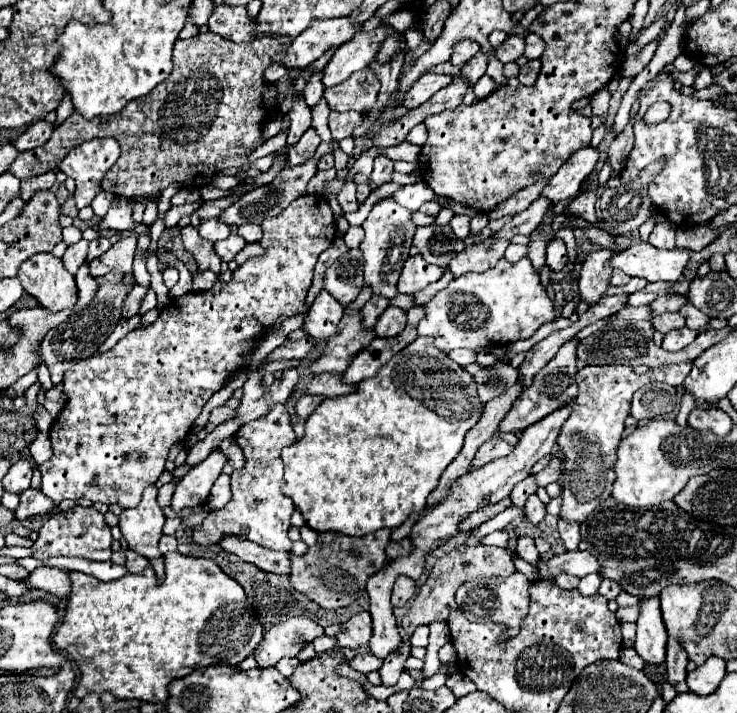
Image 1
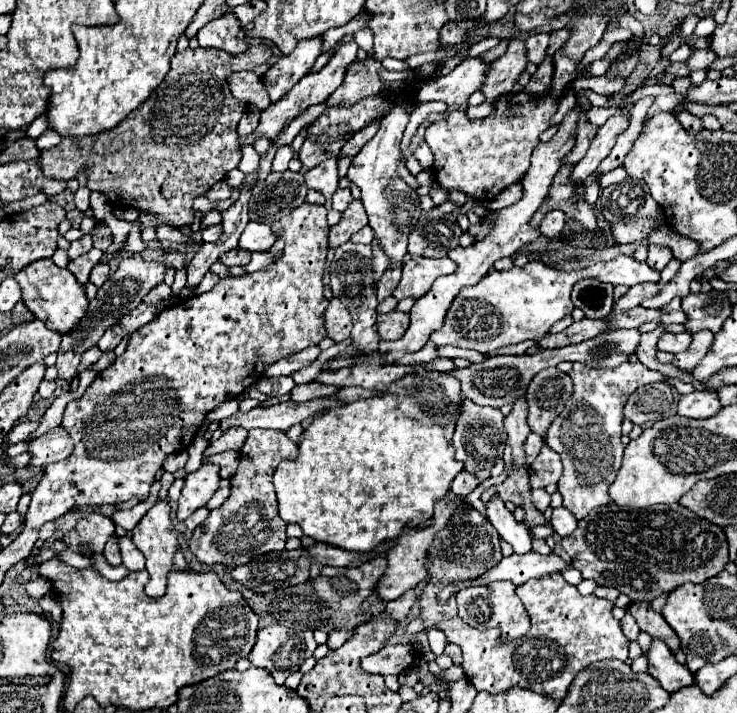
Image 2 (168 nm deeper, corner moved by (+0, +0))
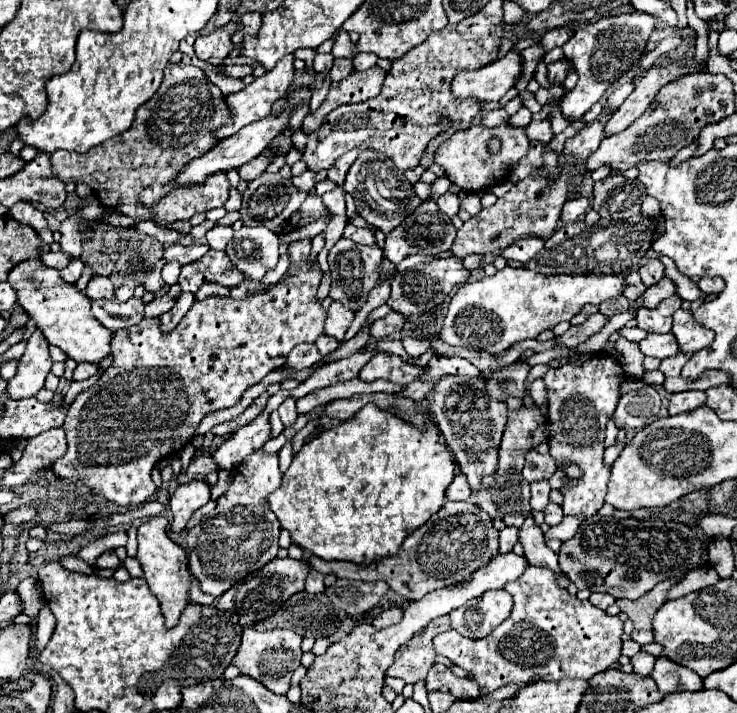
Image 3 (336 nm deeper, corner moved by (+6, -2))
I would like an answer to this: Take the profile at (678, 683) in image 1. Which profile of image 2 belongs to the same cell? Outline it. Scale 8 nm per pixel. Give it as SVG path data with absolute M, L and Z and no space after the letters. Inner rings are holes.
M635 602L631 606L631 614L633 614L633 618L637 620L637 624L639 624L639 628L643 632L649 632L651 636L661 638L671 648L671 652L679 652L681 650L681 640L669 628L669 624L663 620L663 616L649 608L649 602L639 602L639 604Z

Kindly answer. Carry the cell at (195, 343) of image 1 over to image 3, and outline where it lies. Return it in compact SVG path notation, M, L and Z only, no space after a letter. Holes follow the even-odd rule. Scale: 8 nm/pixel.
M301 240L301 242L291 242L289 246L289 254L291 254L291 276L273 286L269 292L265 294L253 294L253 296L247 296L245 300L235 300L235 298L221 298L221 296L209 296L205 300L195 300L193 306L189 308L189 312L183 316L183 320L179 322L179 326L171 332L171 334L163 334L161 328L159 328L159 318L143 318L139 324L131 326L131 328L125 328L125 330L117 330L115 332L115 338L111 342L111 348L113 348L113 364L111 368L107 368L99 380L83 390L71 404L69 412L67 412L67 420L63 424L63 430L67 434L67 452L63 458L59 458L55 464L53 464L53 474L57 478L63 478L63 480L83 480L87 486L91 486L97 494L105 496L107 500L113 500L117 502L119 506L139 506L143 502L147 502L147 498L151 498L157 490L157 486L153 484L151 480L151 470L153 466L159 462L159 460L165 460L165 458L171 458L175 456L179 450L183 450L185 444L191 442L191 438L195 436L195 428L199 426L199 422L209 414L209 412L215 412L219 408L229 408L229 406L235 406L243 392L249 390L251 386L259 384L269 372L285 366L287 362L287 356L289 352L297 346L297 344L303 344L303 342L315 342L321 334L323 334L323 324L325 324L325 310L323 306L317 302L315 294L317 294L317 288L319 288L319 282L321 282L321 270L319 266L315 264L313 268L309 266L307 258L309 258L309 250L311 250L311 240Z

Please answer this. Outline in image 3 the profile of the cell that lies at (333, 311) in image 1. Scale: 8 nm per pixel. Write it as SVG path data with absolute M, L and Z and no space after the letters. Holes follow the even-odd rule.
M333 302L331 308L327 310L327 318L325 318L325 334L337 338L339 342L343 342L345 332L349 330L351 322L355 318L355 312L351 308L345 308L339 302Z

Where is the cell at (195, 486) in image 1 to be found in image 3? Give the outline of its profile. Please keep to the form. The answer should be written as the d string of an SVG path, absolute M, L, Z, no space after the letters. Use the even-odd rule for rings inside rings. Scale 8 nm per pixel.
M193 480L189 484L179 486L169 502L169 508L173 512L171 530L173 532L185 530L193 512L199 510L201 506L205 506L209 500L211 500L209 498L209 484L205 484L203 480Z

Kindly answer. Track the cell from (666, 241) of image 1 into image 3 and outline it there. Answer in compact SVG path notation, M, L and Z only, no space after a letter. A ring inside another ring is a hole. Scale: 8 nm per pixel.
M655 258L655 260L647 260L641 268L639 268L639 274L641 274L641 280L643 284L649 288L653 284L657 284L661 278L663 278L663 264Z

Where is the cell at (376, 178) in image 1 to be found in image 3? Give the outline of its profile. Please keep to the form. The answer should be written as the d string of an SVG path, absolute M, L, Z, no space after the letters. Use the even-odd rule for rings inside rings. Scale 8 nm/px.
M363 150L357 156L343 186L353 198L357 198L359 214L369 224L381 228L385 234L391 232L391 228L399 226L407 218L407 214L421 204L419 196L413 190L413 184L403 176L403 172L399 172L399 168L395 168L395 164L391 164L387 156L373 150Z

